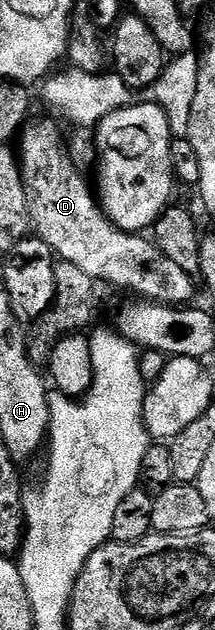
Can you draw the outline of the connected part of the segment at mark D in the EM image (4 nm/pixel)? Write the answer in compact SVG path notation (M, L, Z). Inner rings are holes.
M35 119L26 122L19 134L21 180L25 183L32 226L36 234L45 239L47 245L51 245L54 256L60 257L66 263L79 265L79 269L83 269L91 277L102 279L110 288L130 287L134 296L162 304L188 304L195 293L192 274L176 264L171 257L167 257L167 253L163 253L163 249L152 238L144 239L144 234L120 231L99 206L94 188L89 188L88 181L77 172L77 167L65 148L65 139L61 136L60 129L49 119Z

